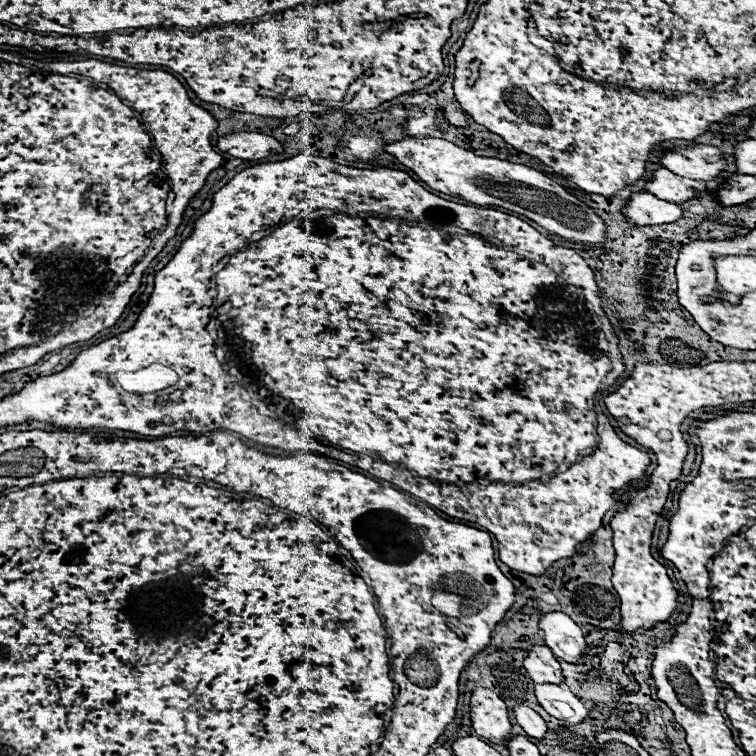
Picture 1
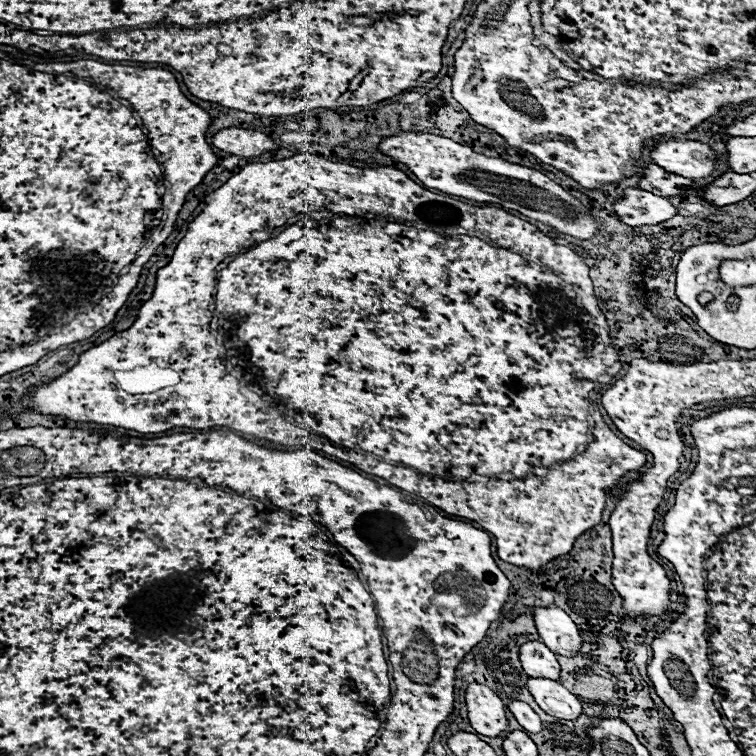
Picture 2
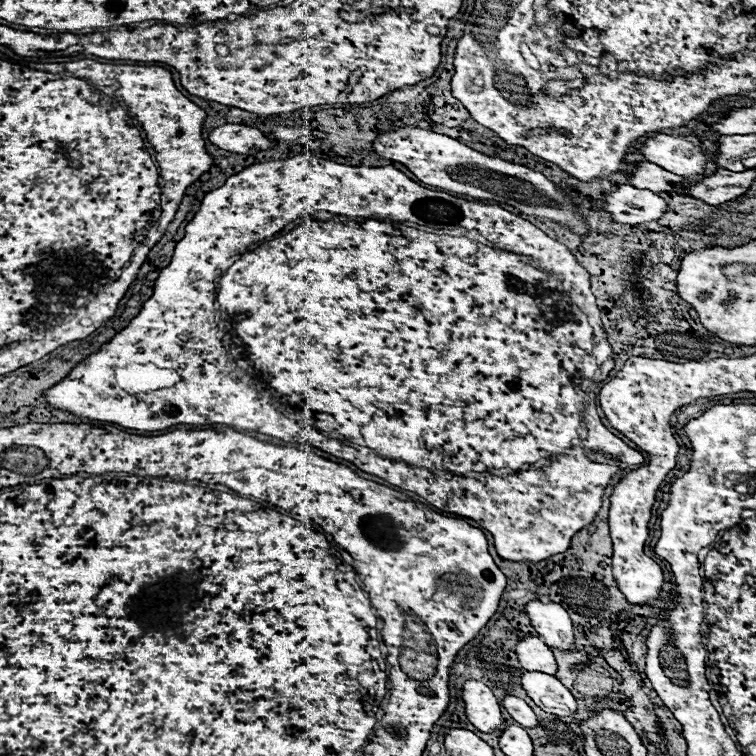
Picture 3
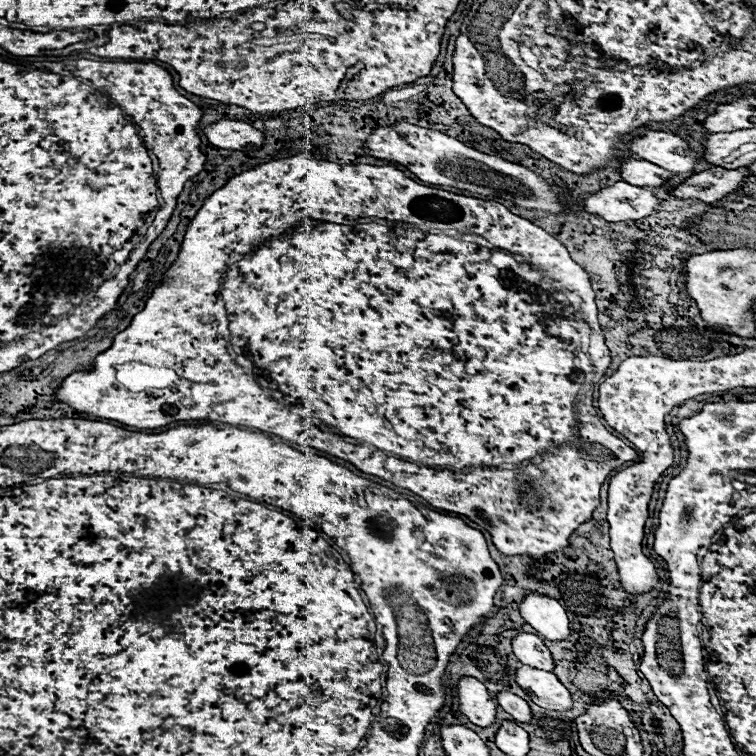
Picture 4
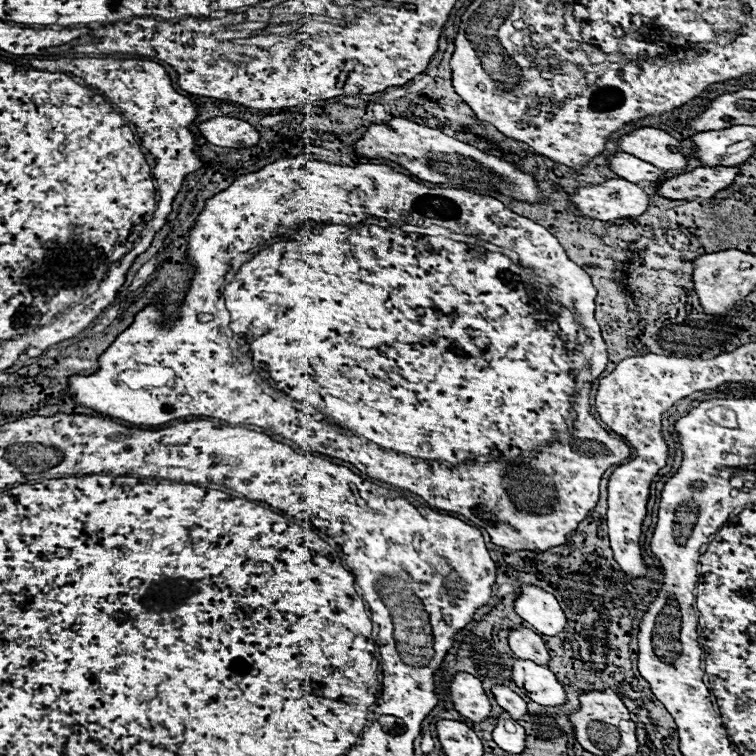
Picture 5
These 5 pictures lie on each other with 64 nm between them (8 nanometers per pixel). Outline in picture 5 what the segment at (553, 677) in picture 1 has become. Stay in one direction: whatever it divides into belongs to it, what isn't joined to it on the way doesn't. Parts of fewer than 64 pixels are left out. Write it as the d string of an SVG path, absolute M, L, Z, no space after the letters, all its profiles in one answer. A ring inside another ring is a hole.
M518 628L518 630L512 630L510 636L508 636L508 642L510 642L510 648L512 652L518 656L518 658L524 658L524 660L532 660L540 666L546 666L550 656L548 656L548 650L542 642L542 638L528 630L528 628Z

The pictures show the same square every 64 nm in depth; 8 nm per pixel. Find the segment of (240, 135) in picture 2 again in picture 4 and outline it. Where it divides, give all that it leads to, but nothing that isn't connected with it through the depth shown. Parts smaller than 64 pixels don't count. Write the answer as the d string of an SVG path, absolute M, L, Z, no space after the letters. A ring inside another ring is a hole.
M218 120L214 124L208 124L204 128L204 134L214 146L224 150L248 150L252 146L264 144L264 134L252 124L240 120Z

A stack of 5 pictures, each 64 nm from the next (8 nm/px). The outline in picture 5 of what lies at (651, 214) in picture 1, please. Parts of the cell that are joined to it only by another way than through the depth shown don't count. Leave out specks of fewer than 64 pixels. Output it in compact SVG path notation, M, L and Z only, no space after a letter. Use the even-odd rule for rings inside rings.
M622 178L606 180L604 184L580 186L572 194L572 204L582 216L590 216L596 220L616 220L616 218L632 218L646 212L650 198L648 194Z

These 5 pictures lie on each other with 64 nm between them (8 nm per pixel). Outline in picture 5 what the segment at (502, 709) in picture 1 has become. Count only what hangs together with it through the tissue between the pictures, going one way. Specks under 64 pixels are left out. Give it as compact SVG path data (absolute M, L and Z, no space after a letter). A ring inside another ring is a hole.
M456 672L450 680L450 696L454 708L472 722L482 722L490 716L490 700L482 690L482 682L468 672Z

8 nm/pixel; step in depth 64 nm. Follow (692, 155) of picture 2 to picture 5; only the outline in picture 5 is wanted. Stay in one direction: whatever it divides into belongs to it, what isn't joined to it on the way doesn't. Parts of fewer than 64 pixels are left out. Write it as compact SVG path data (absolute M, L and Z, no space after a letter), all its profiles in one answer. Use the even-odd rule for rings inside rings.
M642 126L628 134L624 134L618 140L618 146L622 152L632 154L656 168L662 170L684 170L686 158L674 148L680 148L680 142L674 140L668 132L662 132L658 128Z

